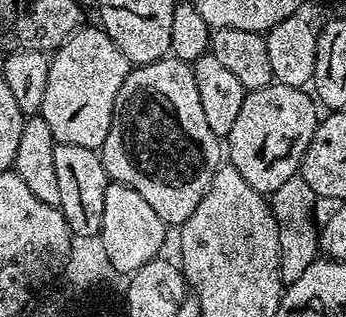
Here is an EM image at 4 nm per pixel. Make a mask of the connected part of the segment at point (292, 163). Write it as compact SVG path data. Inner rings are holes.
M274 82L246 91L243 107L227 137L228 163L247 178L256 192L280 193L285 183L298 175L303 154L319 123L316 107L314 97L305 88Z

